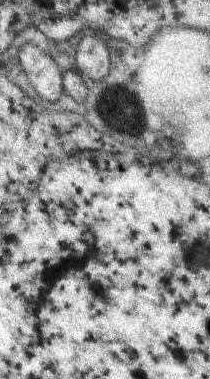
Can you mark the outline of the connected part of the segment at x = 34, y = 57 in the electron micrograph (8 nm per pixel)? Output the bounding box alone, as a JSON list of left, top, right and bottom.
[20,42,64,102]

